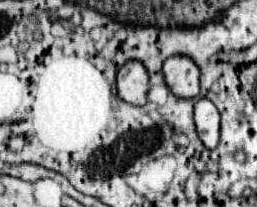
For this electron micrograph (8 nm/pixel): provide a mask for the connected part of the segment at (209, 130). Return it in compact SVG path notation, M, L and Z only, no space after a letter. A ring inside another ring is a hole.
M207 98L195 102L195 126L199 140L207 150L217 148L219 144L219 110Z

